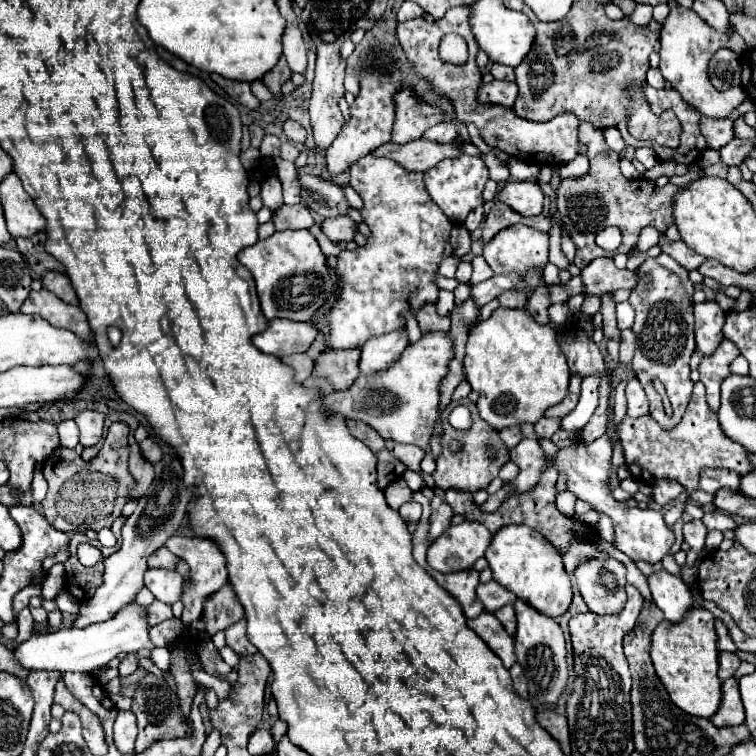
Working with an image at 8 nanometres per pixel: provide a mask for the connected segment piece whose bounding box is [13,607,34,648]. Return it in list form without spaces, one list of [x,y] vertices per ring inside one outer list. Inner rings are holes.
[[[28,607],[24,608],[17,616],[18,636],[13,648],[17,648],[21,643],[30,638],[33,634],[32,627],[34,619]]]

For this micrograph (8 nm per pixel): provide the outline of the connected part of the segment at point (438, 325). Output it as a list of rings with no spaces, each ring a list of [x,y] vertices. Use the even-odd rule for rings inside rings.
[[[427,304],[427,308],[421,308],[421,312],[415,318],[423,334],[435,332],[435,330],[449,330],[451,326],[451,314],[439,316],[439,312],[435,312],[435,304]]]

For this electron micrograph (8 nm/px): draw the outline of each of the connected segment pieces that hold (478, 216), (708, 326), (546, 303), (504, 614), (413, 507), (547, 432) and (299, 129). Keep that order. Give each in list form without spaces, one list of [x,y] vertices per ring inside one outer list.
[[[483,206],[475,208],[475,210],[467,216],[467,220],[465,220],[465,224],[463,224],[463,226],[465,226],[469,232],[473,232],[473,230],[477,230],[477,228],[479,228],[481,220],[483,220]]]
[[[717,302],[695,304],[695,340],[697,348],[705,356],[711,356],[711,352],[719,346],[719,340],[723,340],[723,324],[725,312],[717,306]]]
[[[539,284],[539,286],[533,290],[533,294],[531,294],[531,298],[527,300],[527,304],[525,304],[525,308],[529,310],[529,314],[531,314],[539,324],[543,324],[543,326],[549,324],[547,308],[551,306],[551,300],[549,300],[547,292],[549,292],[549,286],[547,286],[547,284]]]
[[[507,604],[505,608],[499,608],[499,610],[495,612],[495,618],[499,618],[499,622],[505,626],[505,630],[507,630],[509,634],[515,632],[517,622],[515,622],[515,610],[513,610],[513,604]]]
[[[409,500],[407,504],[403,504],[403,506],[399,508],[399,514],[401,514],[401,518],[403,518],[405,522],[419,522],[419,518],[421,518],[421,508],[419,508],[419,504],[415,504],[413,500]]]
[[[543,418],[535,424],[535,432],[541,438],[551,438],[561,428],[561,418]]]
[[[287,120],[285,124],[283,124],[283,132],[285,132],[285,136],[291,140],[291,142],[305,142],[305,138],[307,138],[307,132],[305,132],[305,128],[299,124],[299,122],[295,122],[295,120]]]

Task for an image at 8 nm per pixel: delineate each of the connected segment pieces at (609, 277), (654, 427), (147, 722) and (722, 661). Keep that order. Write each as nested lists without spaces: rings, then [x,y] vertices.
[[[597,258],[587,268],[583,268],[581,278],[585,282],[585,292],[591,296],[603,296],[605,292],[617,288],[635,288],[639,284],[639,274],[635,270],[619,270],[612,258]]]
[[[701,382],[693,388],[693,398],[687,412],[675,430],[663,430],[651,416],[631,418],[625,416],[617,428],[617,436],[625,450],[625,464],[631,476],[643,484],[657,484],[663,476],[683,484],[689,492],[699,490],[699,472],[703,468],[729,468],[739,474],[753,472],[749,452],[725,436],[719,426],[717,414],[705,402],[705,388]]]
[[[149,674],[147,678],[139,680],[139,688],[133,696],[131,712],[137,716],[137,726],[139,726],[139,736],[135,742],[137,754],[143,752],[145,748],[149,748],[149,744],[155,740],[171,740],[171,738],[181,738],[181,736],[189,734],[189,724],[181,718],[175,690],[171,690],[171,686],[155,674]]]
[[[721,652],[721,654],[719,654],[719,678],[721,678],[721,680],[727,680],[727,678],[735,676],[739,664],[741,664],[741,660],[737,658],[737,654]]]

